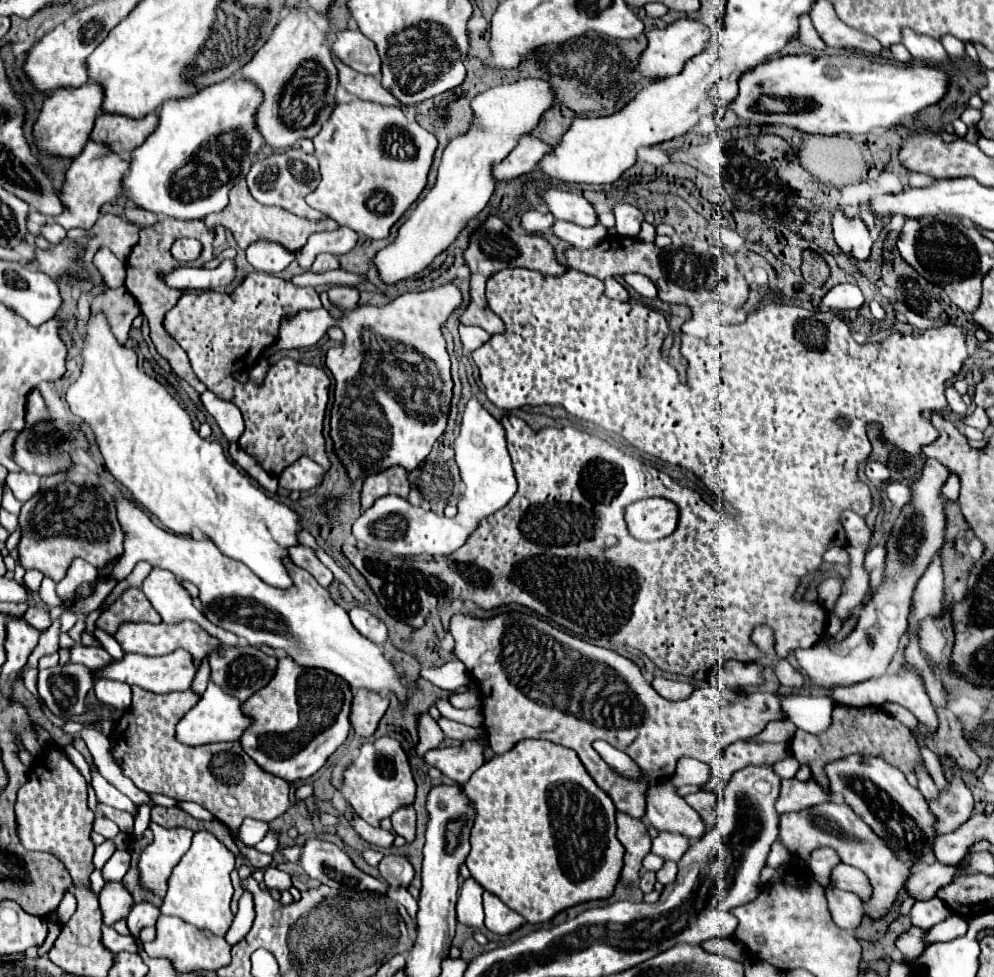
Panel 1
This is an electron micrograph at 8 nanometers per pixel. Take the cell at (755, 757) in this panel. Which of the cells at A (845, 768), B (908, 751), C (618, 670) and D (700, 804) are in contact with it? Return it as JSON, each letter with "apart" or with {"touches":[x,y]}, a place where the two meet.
{"A":"apart","B":{"touches":[789,747]},"C":{"touches":[724,751]},"D":{"touches":[710,790]}}

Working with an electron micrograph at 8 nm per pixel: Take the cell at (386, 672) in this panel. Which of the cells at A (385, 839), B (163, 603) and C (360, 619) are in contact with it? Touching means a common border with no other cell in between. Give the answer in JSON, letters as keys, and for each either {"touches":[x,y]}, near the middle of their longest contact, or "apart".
{"A":"apart","B":{"touches":[223,628]},"C":{"touches":[359,631]}}

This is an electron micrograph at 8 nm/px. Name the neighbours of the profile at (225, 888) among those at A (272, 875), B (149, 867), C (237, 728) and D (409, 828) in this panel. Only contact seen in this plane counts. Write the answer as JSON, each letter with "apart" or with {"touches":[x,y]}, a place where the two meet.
{"A":"apart","B":{"touches":[177,863]},"C":"apart","D":"apart"}

